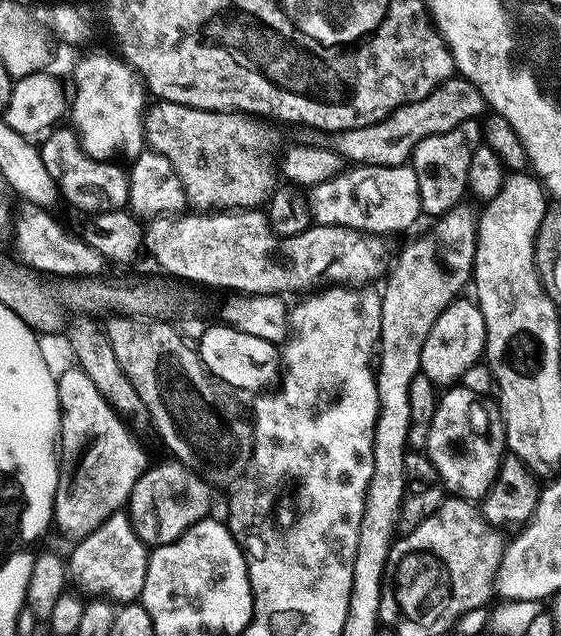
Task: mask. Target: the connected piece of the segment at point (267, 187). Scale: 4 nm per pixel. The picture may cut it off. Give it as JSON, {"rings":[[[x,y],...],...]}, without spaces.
{"rings":[[[164,101],[154,104],[143,115],[148,150],[164,157],[173,167],[185,190],[186,204],[194,212],[252,211],[268,204],[279,186],[279,163],[273,160],[277,155],[277,135],[268,127],[268,122],[239,111],[204,111],[198,107]]]}

